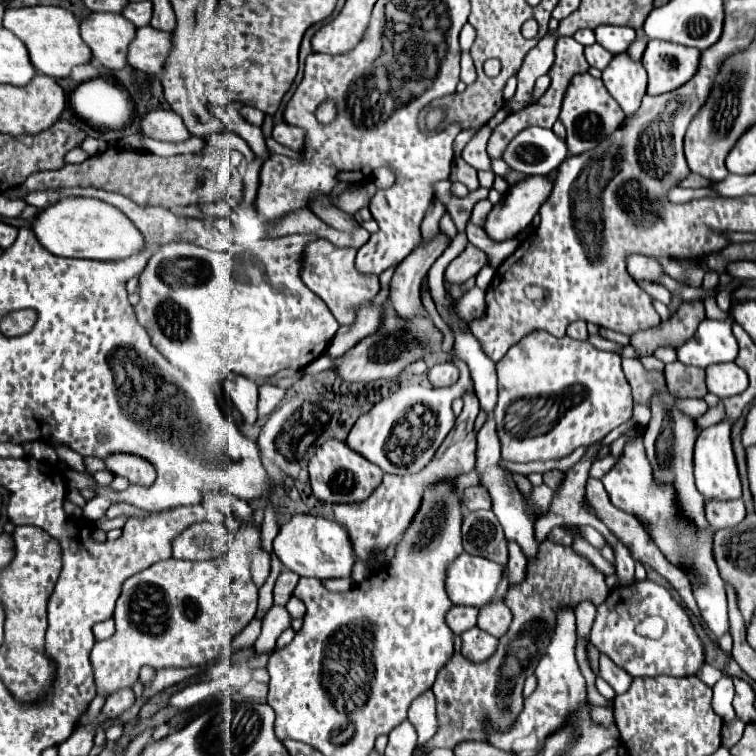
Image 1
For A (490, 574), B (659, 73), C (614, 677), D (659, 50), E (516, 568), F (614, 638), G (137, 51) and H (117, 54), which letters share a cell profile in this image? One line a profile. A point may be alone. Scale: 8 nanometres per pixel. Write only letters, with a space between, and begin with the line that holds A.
A
B D
C
E
F
G
H

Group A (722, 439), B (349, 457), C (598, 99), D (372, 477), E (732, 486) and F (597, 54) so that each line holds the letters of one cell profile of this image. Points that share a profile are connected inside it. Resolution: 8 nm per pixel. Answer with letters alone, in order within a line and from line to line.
A E
B D
C
F

